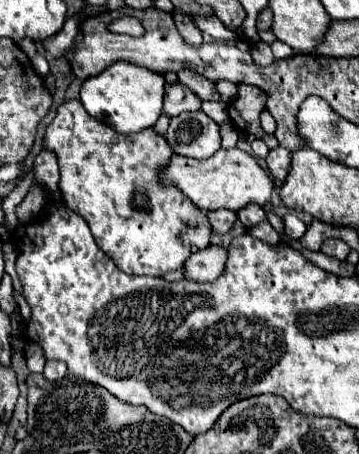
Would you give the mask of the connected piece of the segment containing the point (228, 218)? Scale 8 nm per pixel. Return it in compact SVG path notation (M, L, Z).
M222 209L222 211L210 211L208 213L208 219L212 223L212 229L216 233L228 233L232 229L232 225L236 223L236 213L234 211L228 211L228 209Z

